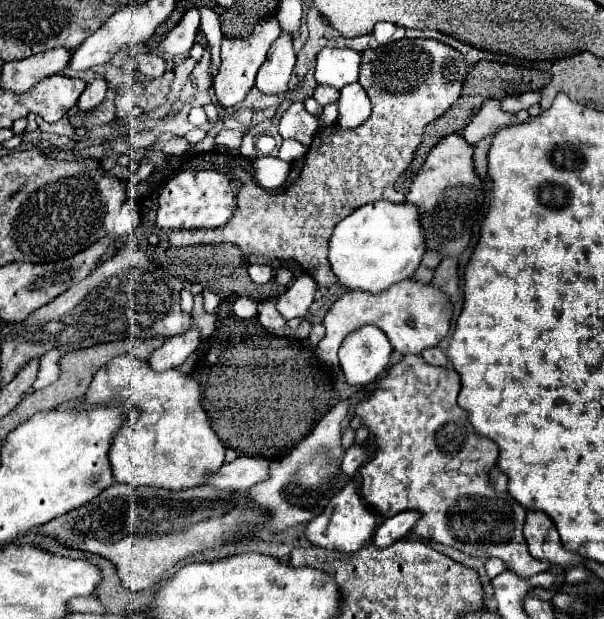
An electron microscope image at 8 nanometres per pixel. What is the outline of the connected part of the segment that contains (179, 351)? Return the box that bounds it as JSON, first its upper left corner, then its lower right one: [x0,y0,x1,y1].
[146,330,200,372]

